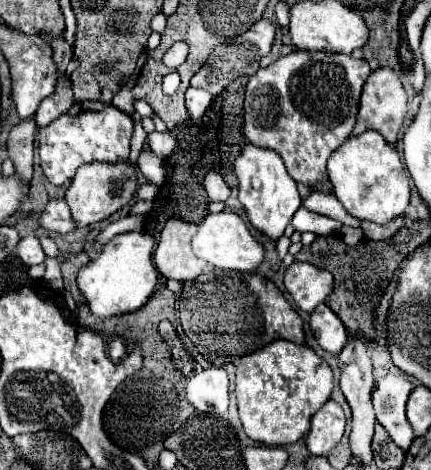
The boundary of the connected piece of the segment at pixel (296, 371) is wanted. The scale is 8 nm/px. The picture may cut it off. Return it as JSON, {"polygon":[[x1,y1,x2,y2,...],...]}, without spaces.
{"polygon":[[274,340,262,350,240,358,236,368,236,398,238,398,238,412,244,424,244,432,266,446,284,446,294,444,310,430,312,416,330,400,334,388,332,368,306,344,294,344,288,340]]}

